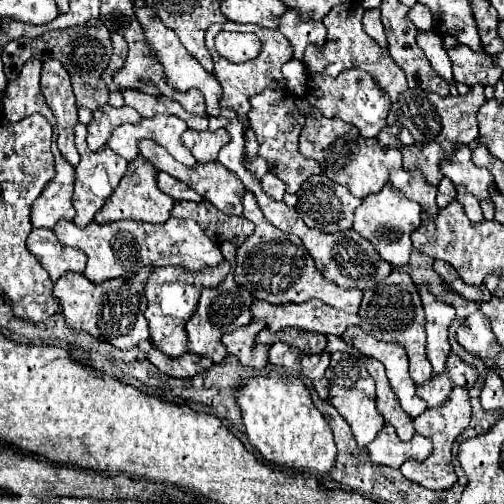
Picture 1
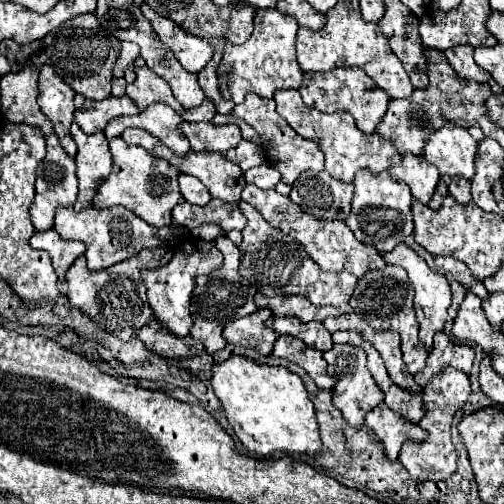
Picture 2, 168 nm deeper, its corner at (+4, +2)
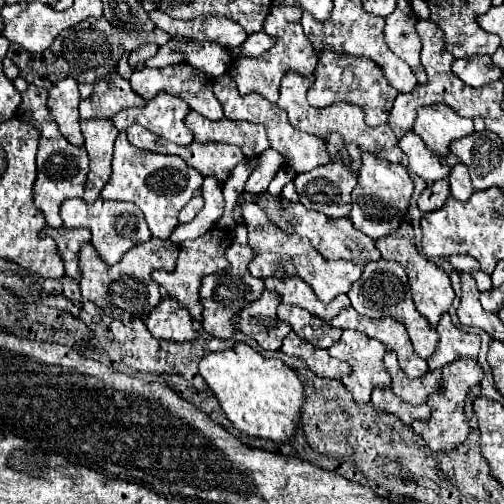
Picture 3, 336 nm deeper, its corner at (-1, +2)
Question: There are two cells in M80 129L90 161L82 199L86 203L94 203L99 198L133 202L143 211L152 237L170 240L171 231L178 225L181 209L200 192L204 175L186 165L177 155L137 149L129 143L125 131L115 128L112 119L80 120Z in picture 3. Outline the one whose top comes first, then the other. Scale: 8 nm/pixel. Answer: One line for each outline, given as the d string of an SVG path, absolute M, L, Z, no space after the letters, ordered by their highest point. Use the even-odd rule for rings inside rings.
M101 118L80 120L80 129L90 161L82 199L86 203L94 203L111 178L114 144L120 131L115 128L112 119Z
M124 131L117 134L111 178L101 190L100 198L133 202L143 211L152 237L170 240L171 231L178 225L181 209L200 192L203 182L204 175L186 165L181 157L137 149L129 143Z

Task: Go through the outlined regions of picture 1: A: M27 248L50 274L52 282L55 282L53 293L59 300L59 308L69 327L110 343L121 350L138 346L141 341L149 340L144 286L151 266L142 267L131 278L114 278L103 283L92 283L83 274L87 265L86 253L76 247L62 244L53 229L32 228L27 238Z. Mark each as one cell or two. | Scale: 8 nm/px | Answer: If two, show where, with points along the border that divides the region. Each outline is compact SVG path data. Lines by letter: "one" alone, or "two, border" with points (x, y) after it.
A: two, border (82, 273), (69, 271), (54, 281)

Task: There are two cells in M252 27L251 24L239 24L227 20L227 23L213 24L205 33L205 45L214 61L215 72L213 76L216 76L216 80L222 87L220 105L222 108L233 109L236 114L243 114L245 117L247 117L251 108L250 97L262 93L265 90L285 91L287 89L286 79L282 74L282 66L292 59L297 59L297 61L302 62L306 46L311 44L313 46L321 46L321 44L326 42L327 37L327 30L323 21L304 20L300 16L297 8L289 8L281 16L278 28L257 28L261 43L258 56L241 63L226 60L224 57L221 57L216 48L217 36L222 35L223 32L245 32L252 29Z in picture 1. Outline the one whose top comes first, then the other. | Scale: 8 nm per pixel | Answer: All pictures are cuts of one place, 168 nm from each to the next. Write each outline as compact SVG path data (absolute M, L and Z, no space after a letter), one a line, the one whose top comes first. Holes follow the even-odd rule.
M289 8L283 13L278 30L290 41L294 51L293 59L301 62L306 46L321 46L327 37L323 21L304 20L297 8Z
M227 20L227 23L217 23L209 27L205 33L205 45L208 48L210 56L214 61L216 80L222 87L222 95L220 98L220 105L222 108L233 109L236 114L243 114L247 117L251 108L250 97L262 93L265 90L282 90L285 91L286 79L282 74L282 66L293 59L293 47L286 39L286 37L276 29L267 29L265 27L258 27L257 33L261 43L261 48L258 56L255 58L243 61L241 63L233 62L224 59L218 53L216 48L216 38L222 35L223 32L245 32L252 29L251 24L239 24Z

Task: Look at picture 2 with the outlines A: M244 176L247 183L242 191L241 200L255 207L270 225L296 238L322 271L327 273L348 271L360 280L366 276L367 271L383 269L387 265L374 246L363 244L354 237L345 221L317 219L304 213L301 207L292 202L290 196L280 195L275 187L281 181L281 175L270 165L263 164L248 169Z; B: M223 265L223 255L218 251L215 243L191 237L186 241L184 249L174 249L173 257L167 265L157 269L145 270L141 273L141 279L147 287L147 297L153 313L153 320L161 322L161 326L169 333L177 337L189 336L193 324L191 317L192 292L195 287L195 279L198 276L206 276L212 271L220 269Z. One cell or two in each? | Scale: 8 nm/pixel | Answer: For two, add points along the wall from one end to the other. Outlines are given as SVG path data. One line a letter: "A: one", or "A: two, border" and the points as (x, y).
A: two, border (247, 182), (253, 182), (264, 189), (274, 189)
B: one

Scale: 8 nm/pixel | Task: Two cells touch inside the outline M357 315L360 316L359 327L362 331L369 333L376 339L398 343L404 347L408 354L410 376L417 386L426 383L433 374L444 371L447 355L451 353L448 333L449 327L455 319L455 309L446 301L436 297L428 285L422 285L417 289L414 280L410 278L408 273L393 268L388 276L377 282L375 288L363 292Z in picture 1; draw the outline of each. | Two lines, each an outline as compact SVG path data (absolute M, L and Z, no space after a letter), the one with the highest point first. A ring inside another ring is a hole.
M393 268L388 276L377 282L375 288L363 292L360 308L359 327L379 340L398 343L408 354L409 372L414 383L426 383L433 375L433 367L426 358L425 346L427 335L425 332L425 313L420 300L419 289L408 273Z
M422 285L419 294L425 313L426 358L433 367L433 374L439 374L444 371L447 355L451 353L448 333L455 319L455 309L436 297L428 285Z

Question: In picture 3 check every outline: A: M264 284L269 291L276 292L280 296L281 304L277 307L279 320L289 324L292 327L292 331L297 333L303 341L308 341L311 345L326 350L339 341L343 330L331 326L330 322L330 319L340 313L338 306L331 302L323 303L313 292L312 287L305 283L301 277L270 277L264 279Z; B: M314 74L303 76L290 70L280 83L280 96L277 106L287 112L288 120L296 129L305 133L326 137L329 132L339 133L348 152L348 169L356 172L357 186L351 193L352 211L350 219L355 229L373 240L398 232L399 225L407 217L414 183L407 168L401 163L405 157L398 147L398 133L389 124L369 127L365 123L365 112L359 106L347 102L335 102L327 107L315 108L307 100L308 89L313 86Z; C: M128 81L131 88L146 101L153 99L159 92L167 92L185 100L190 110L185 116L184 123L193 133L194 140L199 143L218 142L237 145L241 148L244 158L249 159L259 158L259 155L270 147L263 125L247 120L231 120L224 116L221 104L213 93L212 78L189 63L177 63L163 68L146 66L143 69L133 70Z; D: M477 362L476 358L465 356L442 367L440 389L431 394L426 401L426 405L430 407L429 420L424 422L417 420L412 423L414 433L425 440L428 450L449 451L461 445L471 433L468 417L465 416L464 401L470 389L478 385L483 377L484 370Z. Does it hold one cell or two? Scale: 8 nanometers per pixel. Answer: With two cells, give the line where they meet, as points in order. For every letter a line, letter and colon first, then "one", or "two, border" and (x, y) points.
A: two, border (281, 304), (297, 304), (312, 314), (329, 320)
B: two, border (400, 162), (391, 162), (365, 151), (360, 157), (360, 166), (357, 172)
C: two, border (190, 110), (192, 109), (211, 119), (218, 119), (224, 116)
D: one

